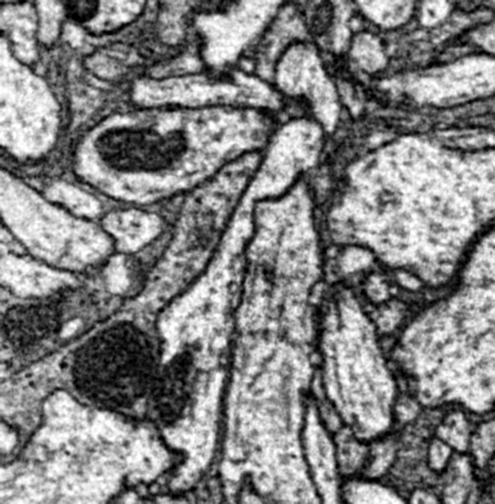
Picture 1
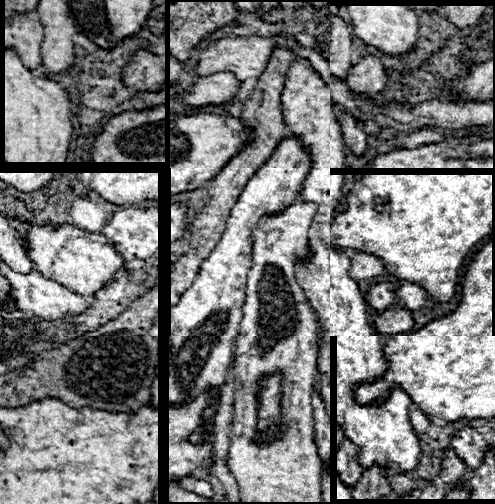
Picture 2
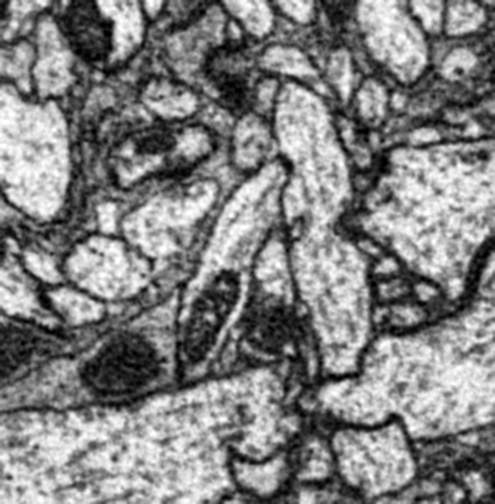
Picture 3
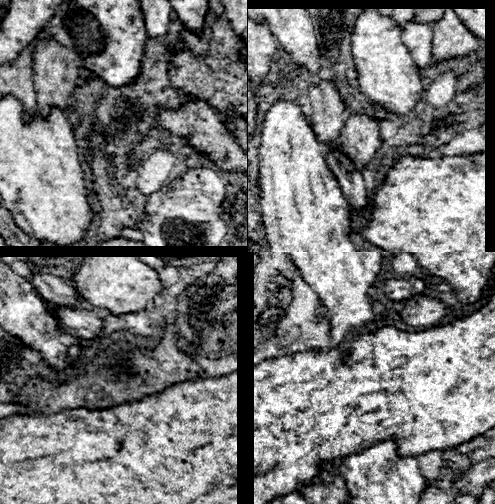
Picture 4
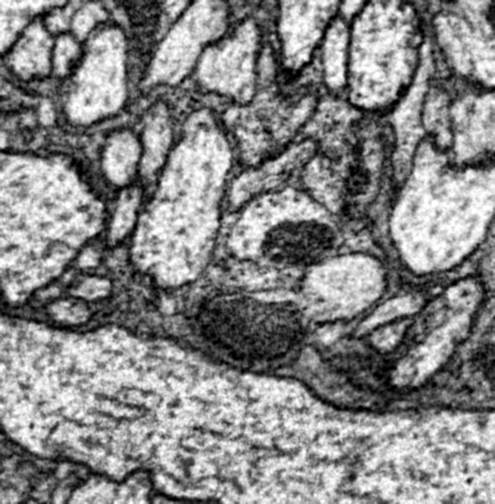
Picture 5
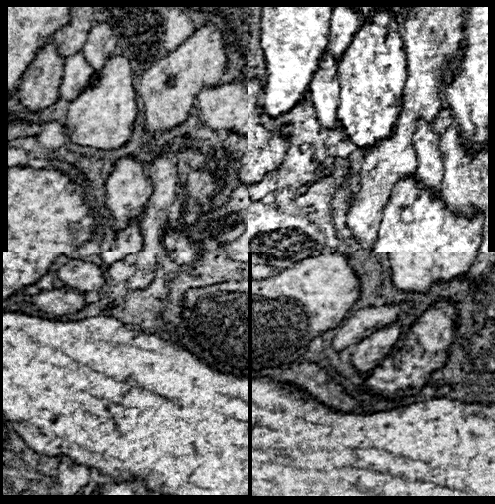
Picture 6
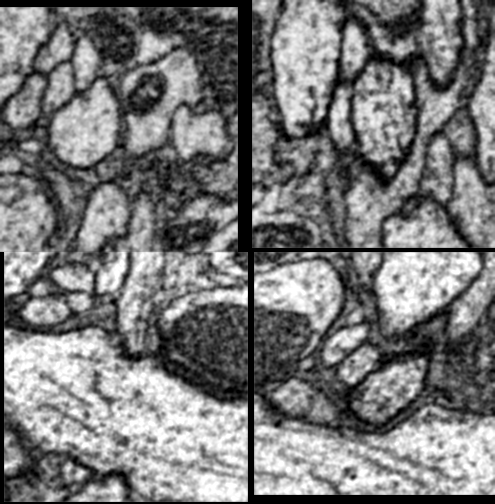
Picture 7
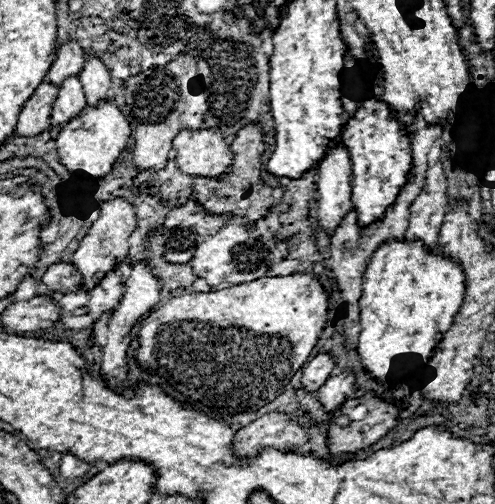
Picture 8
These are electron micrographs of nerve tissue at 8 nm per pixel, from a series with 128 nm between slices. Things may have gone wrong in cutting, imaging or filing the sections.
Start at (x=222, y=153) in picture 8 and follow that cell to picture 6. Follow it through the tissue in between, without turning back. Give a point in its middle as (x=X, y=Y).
(x=230, y=109)

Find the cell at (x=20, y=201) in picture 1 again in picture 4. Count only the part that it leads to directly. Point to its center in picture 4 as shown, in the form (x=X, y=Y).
(x=115, y=280)

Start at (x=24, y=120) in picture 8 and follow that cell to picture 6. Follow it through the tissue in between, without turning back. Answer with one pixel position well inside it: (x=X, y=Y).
(x=39, y=90)

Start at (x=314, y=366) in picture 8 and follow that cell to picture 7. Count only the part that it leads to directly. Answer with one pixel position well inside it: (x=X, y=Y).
(x=336, y=348)

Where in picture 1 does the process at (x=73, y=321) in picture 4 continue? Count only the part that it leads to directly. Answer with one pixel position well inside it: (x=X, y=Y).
(x=27, y=277)

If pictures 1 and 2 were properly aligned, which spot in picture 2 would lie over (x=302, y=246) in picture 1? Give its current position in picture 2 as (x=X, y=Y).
(x=307, y=245)

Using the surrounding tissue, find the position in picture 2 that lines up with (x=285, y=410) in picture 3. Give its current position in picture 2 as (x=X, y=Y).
(x=289, y=407)

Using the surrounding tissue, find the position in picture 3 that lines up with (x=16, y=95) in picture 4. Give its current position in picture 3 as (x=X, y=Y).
(x=17, y=102)

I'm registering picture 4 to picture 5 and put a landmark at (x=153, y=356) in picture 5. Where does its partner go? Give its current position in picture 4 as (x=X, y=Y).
(x=347, y=355)

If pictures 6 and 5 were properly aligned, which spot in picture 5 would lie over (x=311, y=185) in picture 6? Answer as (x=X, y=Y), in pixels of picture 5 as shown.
(x=319, y=179)

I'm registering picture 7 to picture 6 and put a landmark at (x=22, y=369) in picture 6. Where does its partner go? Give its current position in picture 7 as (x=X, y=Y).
(x=23, y=376)

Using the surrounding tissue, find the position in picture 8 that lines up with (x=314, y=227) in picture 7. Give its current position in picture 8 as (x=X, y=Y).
(x=310, y=231)

